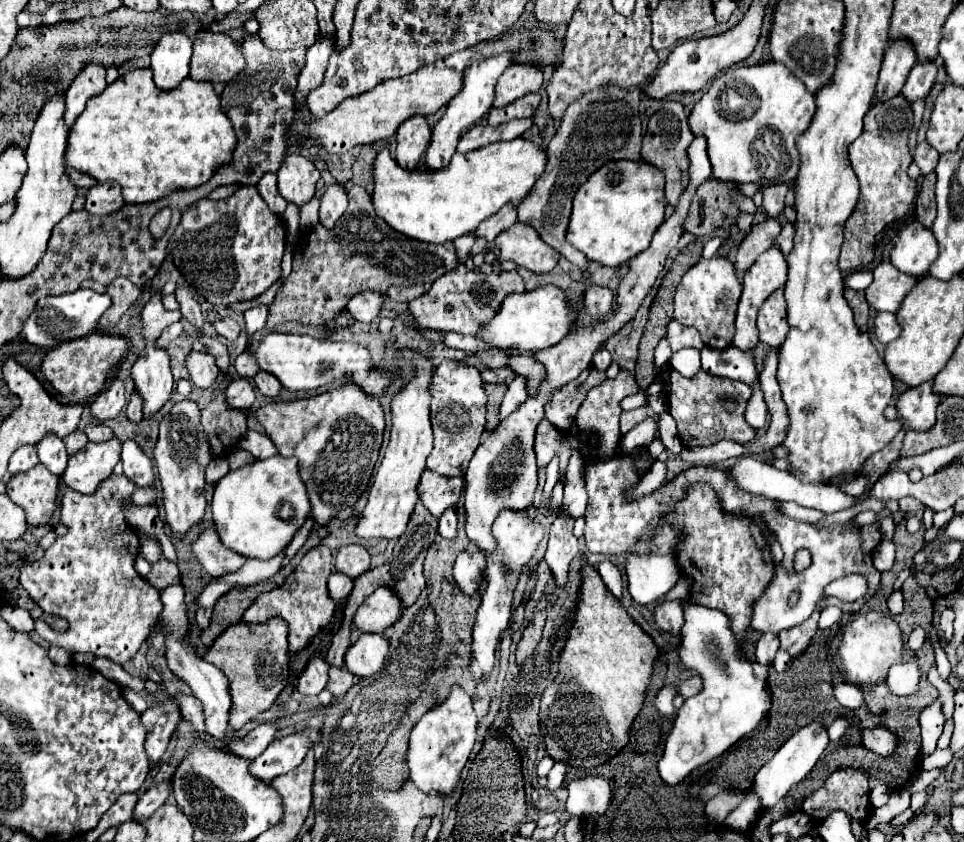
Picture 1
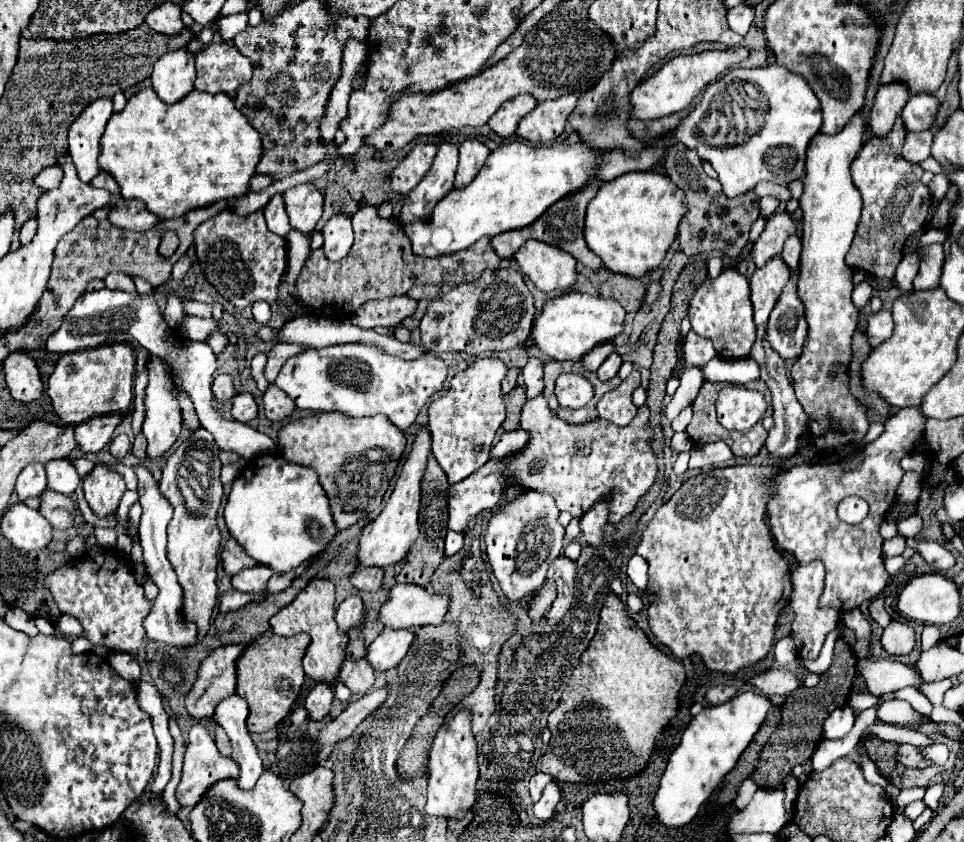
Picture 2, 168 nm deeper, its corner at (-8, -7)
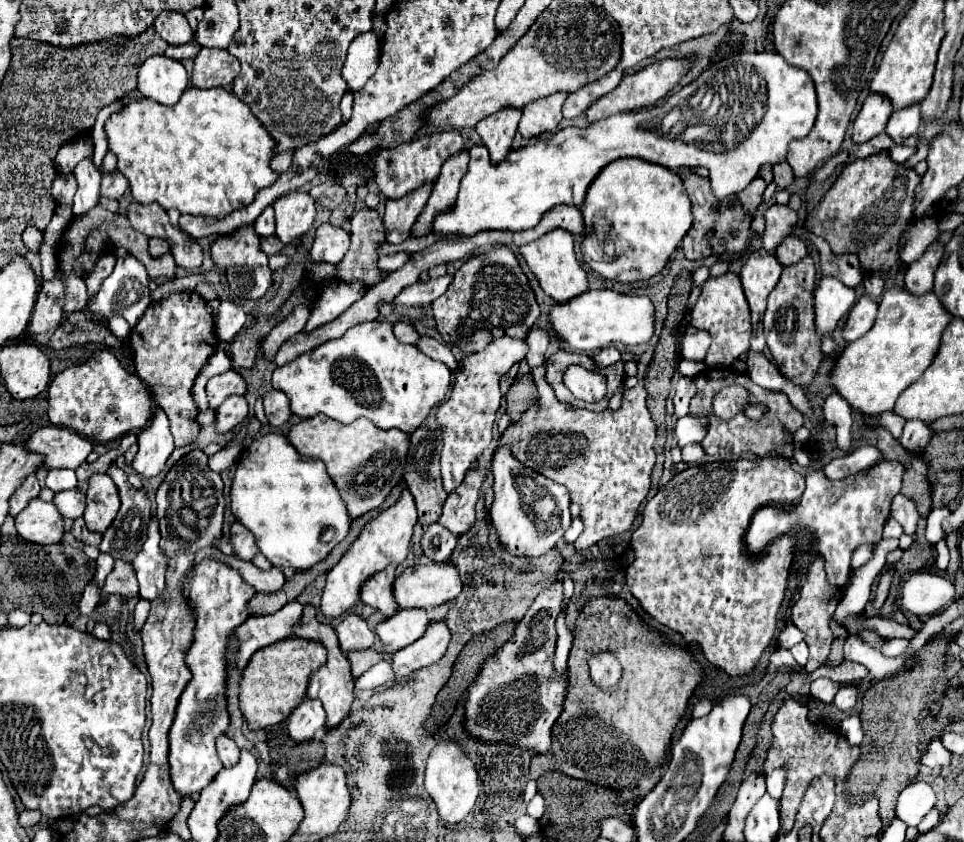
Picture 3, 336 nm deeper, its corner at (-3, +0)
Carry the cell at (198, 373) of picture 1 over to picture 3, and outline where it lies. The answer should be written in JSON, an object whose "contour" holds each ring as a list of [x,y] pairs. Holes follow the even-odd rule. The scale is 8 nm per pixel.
{"contour":[[[229,369],[221,375],[215,375],[207,381],[207,399],[213,409],[217,409],[227,397],[245,395],[245,391],[247,391],[245,379],[239,373],[235,373],[233,369]]]}

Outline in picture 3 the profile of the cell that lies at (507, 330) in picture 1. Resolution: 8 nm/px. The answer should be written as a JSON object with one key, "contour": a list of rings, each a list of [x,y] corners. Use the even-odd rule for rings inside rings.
{"contour":[[[609,289],[587,291],[565,305],[555,305],[549,319],[557,331],[557,337],[565,341],[573,351],[581,353],[591,353],[611,343],[641,345],[651,341],[655,333],[655,305],[647,295],[629,295]]]}

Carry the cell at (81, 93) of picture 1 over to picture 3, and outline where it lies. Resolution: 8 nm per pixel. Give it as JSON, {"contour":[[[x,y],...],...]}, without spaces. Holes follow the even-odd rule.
{"contour":[[[81,161],[75,167],[75,177],[79,183],[79,189],[75,193],[73,199],[73,217],[83,217],[87,215],[95,205],[99,205],[101,199],[101,191],[99,191],[99,183],[101,183],[101,175],[91,161]]]}

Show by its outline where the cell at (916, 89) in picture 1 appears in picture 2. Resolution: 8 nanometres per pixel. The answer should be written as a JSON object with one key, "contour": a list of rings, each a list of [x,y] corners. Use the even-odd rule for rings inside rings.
{"contour":[[[926,92],[912,94],[902,110],[902,120],[906,130],[908,132],[928,130],[934,122],[936,110],[938,110],[938,98],[934,94],[926,94]]]}

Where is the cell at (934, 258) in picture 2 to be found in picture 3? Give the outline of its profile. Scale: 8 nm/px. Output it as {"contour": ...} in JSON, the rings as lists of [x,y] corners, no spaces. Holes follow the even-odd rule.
{"contour":[[[935,241],[927,247],[927,253],[915,263],[911,263],[905,271],[905,289],[913,295],[925,295],[933,291],[933,279],[935,279],[935,269],[943,257],[945,245]]]}

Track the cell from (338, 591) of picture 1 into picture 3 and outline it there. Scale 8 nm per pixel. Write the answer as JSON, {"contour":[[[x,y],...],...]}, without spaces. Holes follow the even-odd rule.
{"contour":[[[349,613],[345,615],[345,619],[337,625],[337,637],[341,643],[343,653],[351,653],[351,651],[363,651],[369,649],[375,641],[373,631],[367,627],[365,619],[361,619],[357,613]]]}

